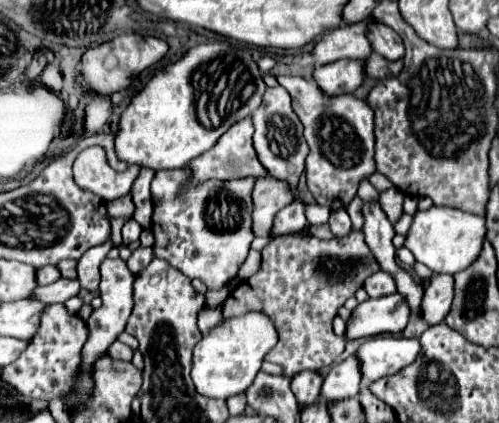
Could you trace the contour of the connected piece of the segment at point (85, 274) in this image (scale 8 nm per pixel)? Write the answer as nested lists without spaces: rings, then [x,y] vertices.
[[[108,241],[108,245],[96,245],[94,249],[88,249],[84,253],[84,257],[80,257],[80,261],[78,261],[78,281],[80,281],[82,289],[98,291],[98,283],[100,283],[98,267],[104,261],[104,257],[108,255],[110,249],[112,249],[112,241]]]

